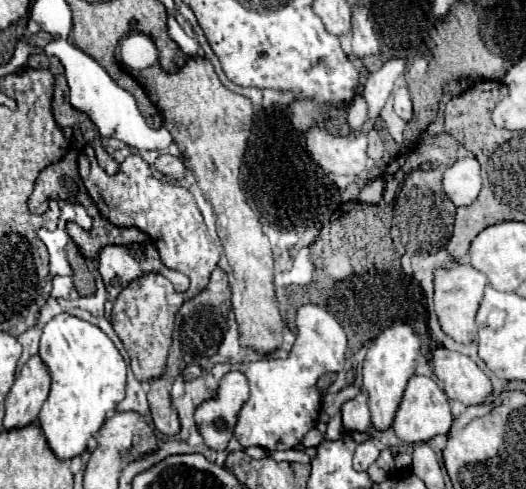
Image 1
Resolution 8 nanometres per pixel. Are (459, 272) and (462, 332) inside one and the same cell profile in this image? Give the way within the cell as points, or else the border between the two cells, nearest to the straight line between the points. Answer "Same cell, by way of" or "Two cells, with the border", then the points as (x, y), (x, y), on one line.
Same cell, by way of (466, 298)

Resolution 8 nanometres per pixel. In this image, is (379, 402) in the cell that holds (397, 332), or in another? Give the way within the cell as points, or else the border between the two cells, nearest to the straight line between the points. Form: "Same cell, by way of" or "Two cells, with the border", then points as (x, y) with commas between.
Same cell, by way of (391, 369)

